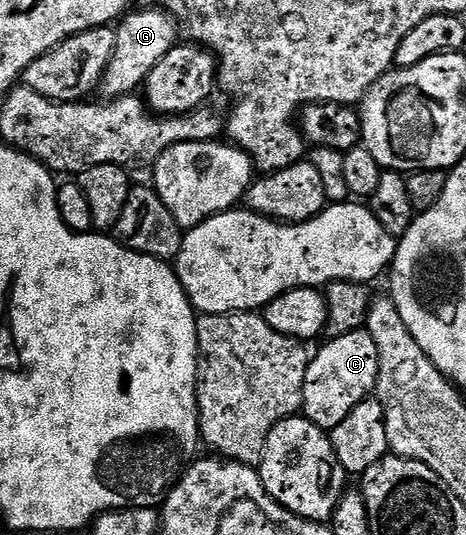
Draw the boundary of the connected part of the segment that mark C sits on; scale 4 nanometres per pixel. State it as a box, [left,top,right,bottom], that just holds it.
[302,330,380,430]

